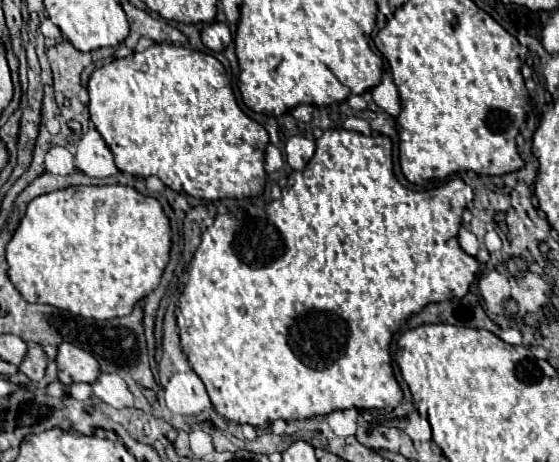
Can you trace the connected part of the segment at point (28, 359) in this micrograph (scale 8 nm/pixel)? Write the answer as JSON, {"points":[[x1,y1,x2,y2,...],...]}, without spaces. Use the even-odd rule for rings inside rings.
{"points":[[27,343,27,355,25,355,23,363,19,365,19,371,37,383,45,375,45,367,47,367,47,363,45,363,45,355,43,355,41,345]]}

